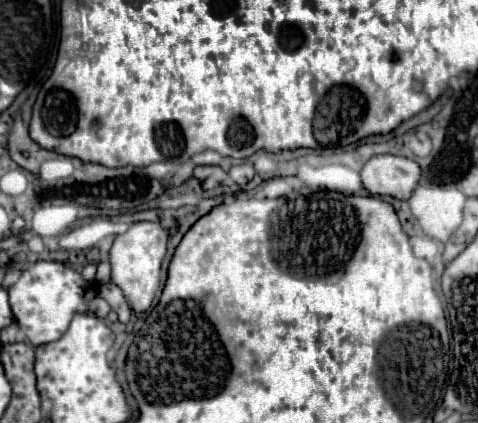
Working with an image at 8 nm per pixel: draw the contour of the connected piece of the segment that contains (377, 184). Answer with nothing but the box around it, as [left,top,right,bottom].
[360,155,420,199]

